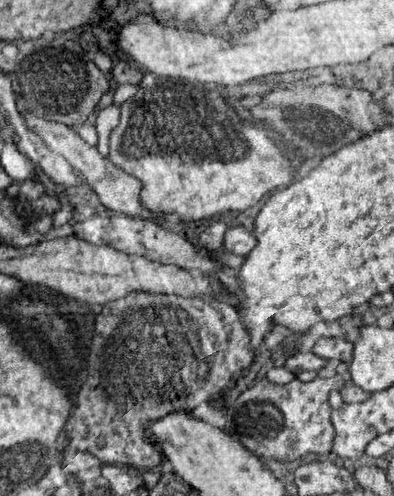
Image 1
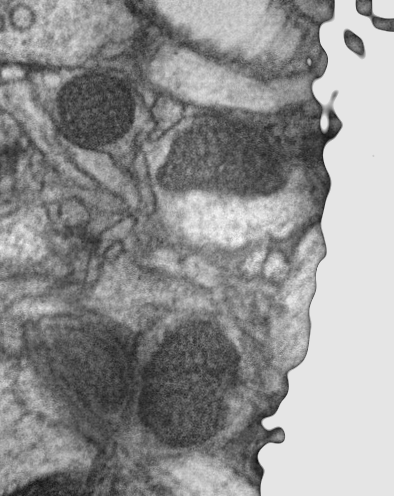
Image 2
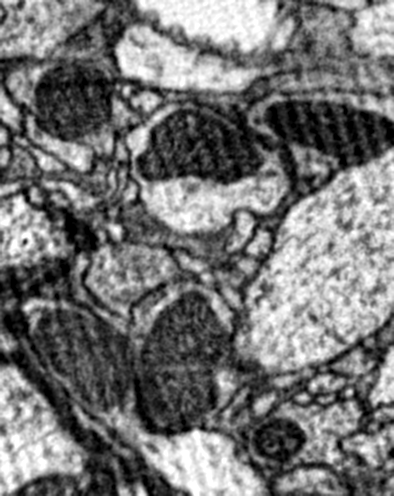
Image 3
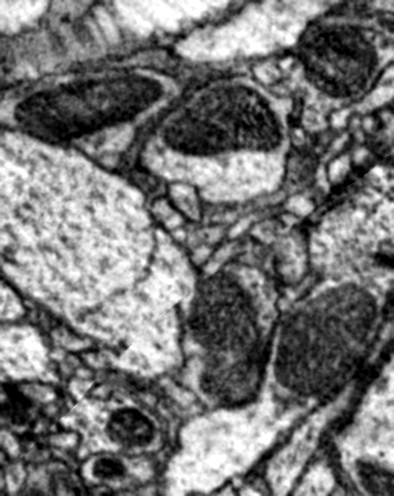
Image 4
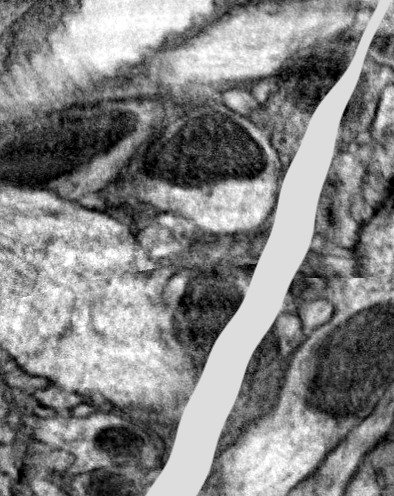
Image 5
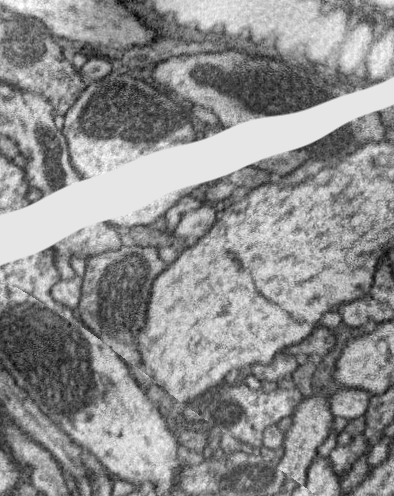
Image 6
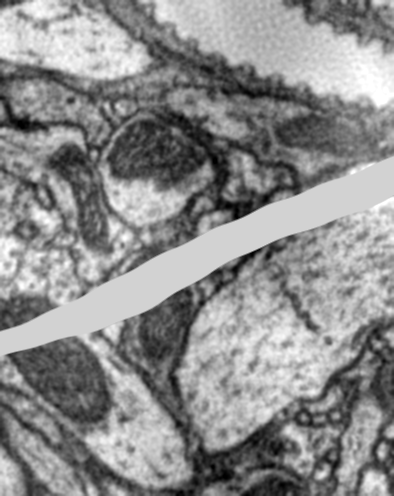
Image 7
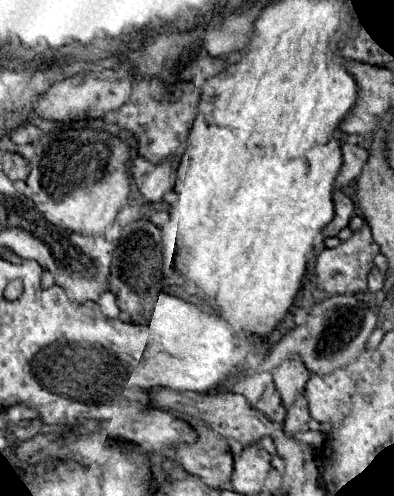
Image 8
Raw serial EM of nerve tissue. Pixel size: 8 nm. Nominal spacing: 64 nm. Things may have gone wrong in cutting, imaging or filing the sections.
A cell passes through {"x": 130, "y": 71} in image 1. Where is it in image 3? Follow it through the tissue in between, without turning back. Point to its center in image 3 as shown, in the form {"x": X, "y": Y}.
{"x": 146, "y": 101}

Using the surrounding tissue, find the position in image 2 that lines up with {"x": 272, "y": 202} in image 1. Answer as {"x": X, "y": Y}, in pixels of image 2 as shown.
{"x": 313, "y": 232}

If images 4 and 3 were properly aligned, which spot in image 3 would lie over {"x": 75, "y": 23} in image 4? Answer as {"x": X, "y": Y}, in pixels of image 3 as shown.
{"x": 336, "y": 45}

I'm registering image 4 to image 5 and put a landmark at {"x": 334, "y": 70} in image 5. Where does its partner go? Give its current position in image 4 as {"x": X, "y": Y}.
{"x": 351, "y": 47}

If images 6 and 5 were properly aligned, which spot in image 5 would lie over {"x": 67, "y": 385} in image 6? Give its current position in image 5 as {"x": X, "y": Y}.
{"x": 344, "y": 389}

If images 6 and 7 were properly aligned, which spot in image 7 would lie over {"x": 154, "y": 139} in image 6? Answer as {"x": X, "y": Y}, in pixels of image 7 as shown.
{"x": 190, "y": 175}

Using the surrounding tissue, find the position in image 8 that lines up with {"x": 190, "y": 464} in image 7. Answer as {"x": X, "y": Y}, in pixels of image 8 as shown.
{"x": 254, "y": 339}

